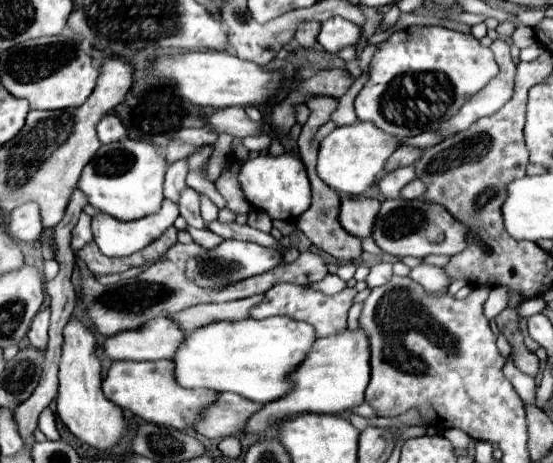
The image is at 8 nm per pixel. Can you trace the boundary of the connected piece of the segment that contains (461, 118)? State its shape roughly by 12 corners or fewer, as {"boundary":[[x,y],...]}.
{"boundary":[[503,39],[491,45],[501,73],[457,115],[439,125],[443,139],[497,113],[513,97],[515,63]]}

